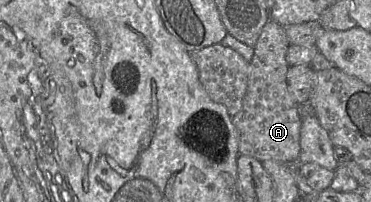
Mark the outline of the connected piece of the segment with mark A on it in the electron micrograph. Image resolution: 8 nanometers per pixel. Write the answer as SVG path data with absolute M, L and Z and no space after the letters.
M269 20L261 31L249 63L248 85L242 109L232 117L239 135L240 155L251 156L260 162L299 162L302 117L299 104L290 94L286 81L290 67L286 60L289 46L284 27Z

